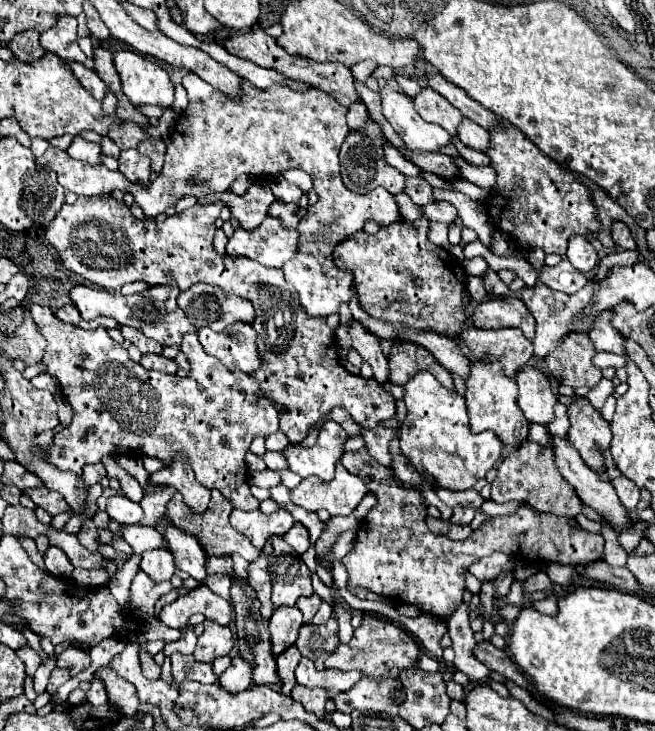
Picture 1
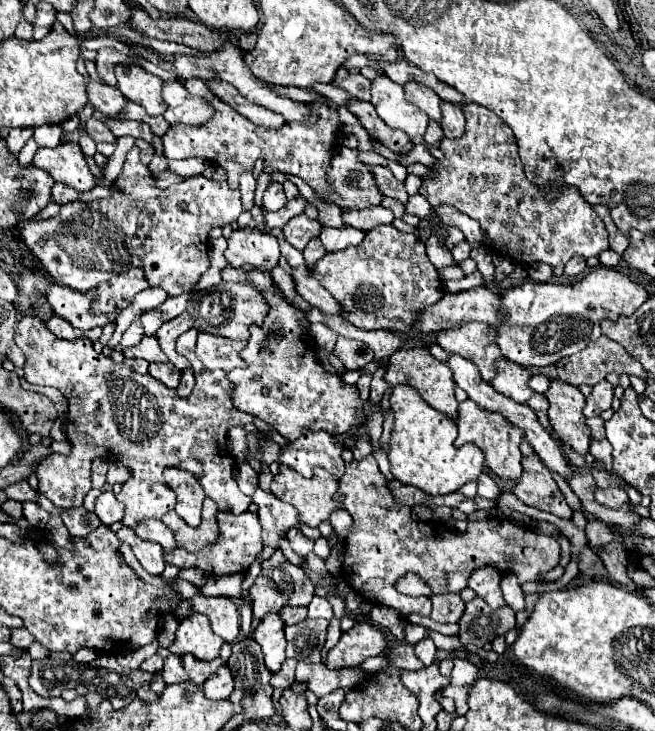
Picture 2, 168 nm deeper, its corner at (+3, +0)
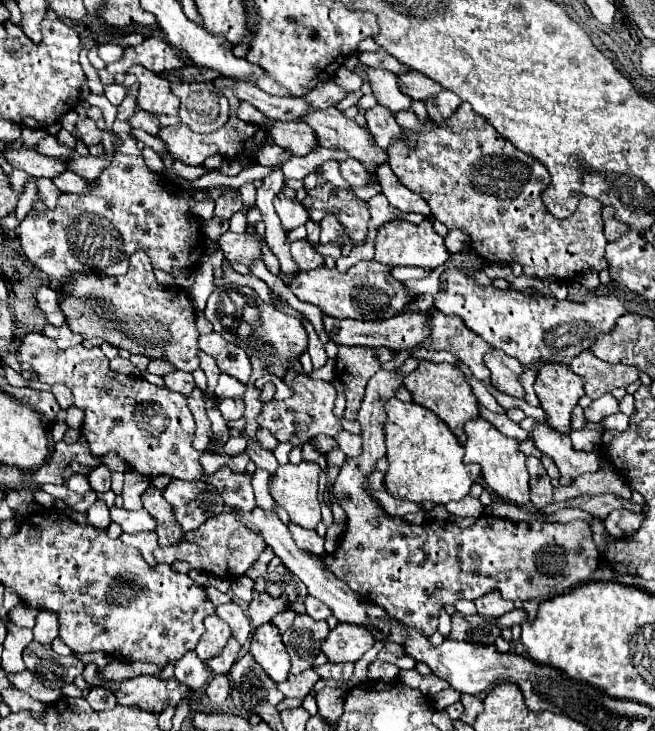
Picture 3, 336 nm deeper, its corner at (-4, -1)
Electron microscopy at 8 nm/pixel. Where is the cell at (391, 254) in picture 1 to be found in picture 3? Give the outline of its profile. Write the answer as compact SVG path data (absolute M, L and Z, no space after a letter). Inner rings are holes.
M359 261L345 273L327 267L299 271L295 277L289 279L287 285L299 301L317 305L325 315L337 319L375 321L375 319L387 319L399 315L409 305L409 299L413 299L413 295L407 293L403 283L389 277L389 271L391 267L385 267L377 261Z

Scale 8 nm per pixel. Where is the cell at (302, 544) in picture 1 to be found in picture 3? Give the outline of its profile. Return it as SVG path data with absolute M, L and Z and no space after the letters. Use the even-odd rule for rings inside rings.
M289 523L289 531L291 531L295 543L297 543L301 549L305 549L305 551L309 551L309 553L313 553L313 555L319 555L319 557L325 553L325 549L323 549L323 543L325 543L325 541L323 541L323 537L317 535L317 531L305 529L305 527L295 525L295 523Z

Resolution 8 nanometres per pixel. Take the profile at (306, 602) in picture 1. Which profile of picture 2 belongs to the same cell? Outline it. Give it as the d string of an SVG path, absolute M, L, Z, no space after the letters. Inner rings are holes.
M286 606L282 612L280 612L280 616L282 616L282 620L284 620L284 624L294 624L294 622L298 622L298 620L306 620L306 616L308 616L308 610L304 608L304 606Z

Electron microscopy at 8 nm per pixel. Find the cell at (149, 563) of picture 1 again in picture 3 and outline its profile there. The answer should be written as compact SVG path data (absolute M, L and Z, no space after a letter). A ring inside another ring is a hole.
M141 531L141 533L133 533L133 535L127 535L127 533L121 533L119 539L135 549L141 551L143 559L149 563L149 565L157 565L155 557L153 557L153 549L157 547L157 533L155 531Z

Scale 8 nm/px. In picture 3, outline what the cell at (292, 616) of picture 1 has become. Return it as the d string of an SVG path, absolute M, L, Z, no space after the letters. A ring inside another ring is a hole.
M265 623L261 625L251 637L251 649L255 663L263 667L263 671L275 681L283 683L289 675L289 653L281 643L281 635L275 625Z

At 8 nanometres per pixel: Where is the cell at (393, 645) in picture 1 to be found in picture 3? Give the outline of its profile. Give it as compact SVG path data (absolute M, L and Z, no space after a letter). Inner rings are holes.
M339 623L321 643L321 651L333 663L357 663L363 653L373 647L373 643L375 637L367 627Z

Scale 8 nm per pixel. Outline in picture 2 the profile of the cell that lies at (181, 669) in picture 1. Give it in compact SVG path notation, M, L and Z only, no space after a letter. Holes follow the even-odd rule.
M182 654L182 656L180 656L180 662L182 662L182 668L184 668L186 674L188 674L188 680L194 682L194 684L198 684L198 686L202 686L202 684L210 678L210 674L214 674L214 670L216 670L220 664L224 664L222 658L204 662L204 660L198 660L198 658L190 656L190 654Z

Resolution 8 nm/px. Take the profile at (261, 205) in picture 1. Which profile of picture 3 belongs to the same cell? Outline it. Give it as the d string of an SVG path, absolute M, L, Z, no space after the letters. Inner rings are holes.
M325 183L323 187L315 187L307 193L303 199L303 207L309 211L311 221L319 223L323 215L337 215L349 231L353 231L351 245L359 245L367 237L367 223L369 223L369 211L367 203L357 199L349 191L333 191L331 183Z

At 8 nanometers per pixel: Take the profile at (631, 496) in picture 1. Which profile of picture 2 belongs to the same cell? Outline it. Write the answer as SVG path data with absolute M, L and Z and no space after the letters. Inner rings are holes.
M596 488L594 496L596 496L596 502L610 506L610 508L616 508L616 506L622 506L624 502L628 502L628 494L622 488L606 488L606 490Z

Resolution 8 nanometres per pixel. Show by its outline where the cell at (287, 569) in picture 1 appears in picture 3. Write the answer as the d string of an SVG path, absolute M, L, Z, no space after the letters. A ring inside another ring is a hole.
M273 559L267 567L267 573L255 579L253 587L253 601L247 607L247 617L253 627L269 623L271 617L277 613L291 609L295 613L305 613L305 599L307 591L299 579L293 579L281 559Z

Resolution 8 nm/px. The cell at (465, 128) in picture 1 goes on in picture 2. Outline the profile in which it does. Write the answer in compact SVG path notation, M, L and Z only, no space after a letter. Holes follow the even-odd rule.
M442 102L442 124L446 138L462 138L466 132L466 116L460 106Z

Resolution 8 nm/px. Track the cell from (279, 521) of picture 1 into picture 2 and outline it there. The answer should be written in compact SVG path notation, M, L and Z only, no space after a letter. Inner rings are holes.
M218 512L216 516L218 526L220 526L220 538L214 546L202 550L202 554L190 554L186 550L174 550L172 554L166 554L166 562L176 564L178 568L200 568L202 572L206 572L208 576L226 576L226 574L234 574L234 572L246 572L250 568L250 564L254 562L256 554L262 552L262 538L260 538L260 522L258 522L258 514L256 512L242 512L242 514L226 514L226 512Z

